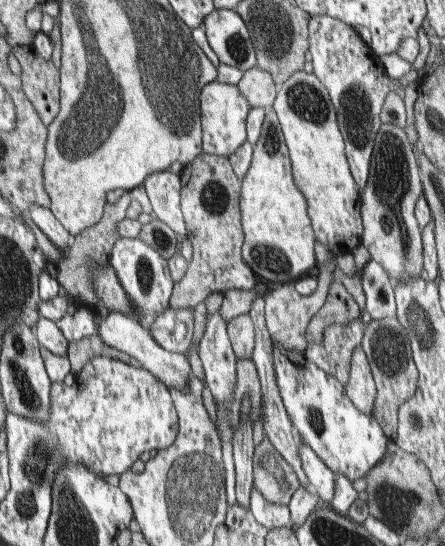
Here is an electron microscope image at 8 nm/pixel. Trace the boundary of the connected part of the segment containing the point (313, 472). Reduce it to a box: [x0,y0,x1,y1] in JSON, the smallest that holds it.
[298,441,335,505]

